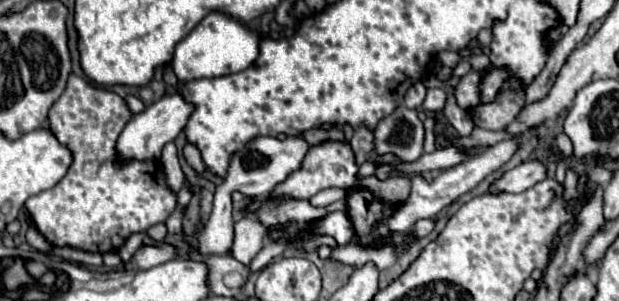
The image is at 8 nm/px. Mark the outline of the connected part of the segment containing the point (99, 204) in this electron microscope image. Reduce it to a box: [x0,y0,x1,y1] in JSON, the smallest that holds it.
[25,74,177,252]

